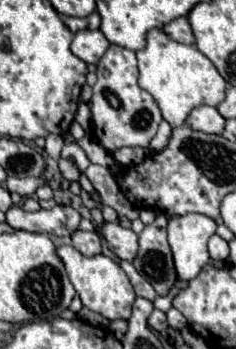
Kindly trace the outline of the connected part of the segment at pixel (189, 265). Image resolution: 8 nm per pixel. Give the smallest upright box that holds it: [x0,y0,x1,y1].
[168,213,216,279]

